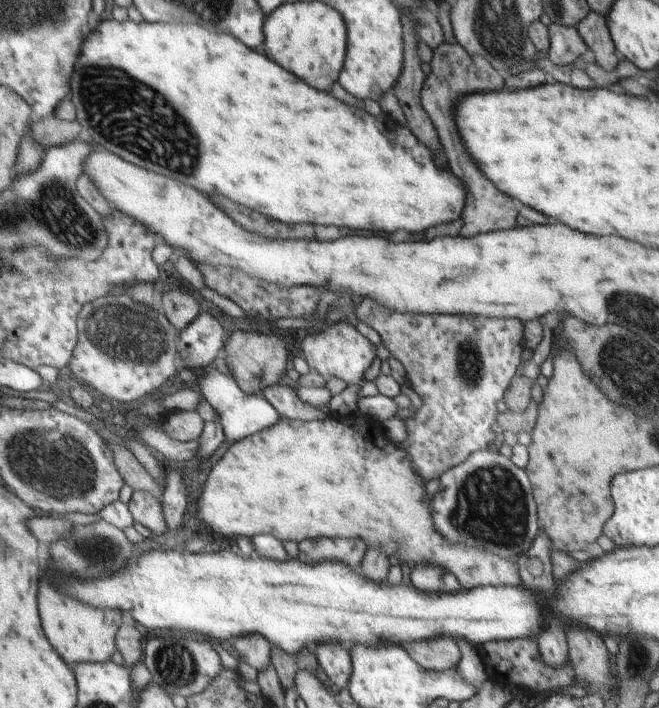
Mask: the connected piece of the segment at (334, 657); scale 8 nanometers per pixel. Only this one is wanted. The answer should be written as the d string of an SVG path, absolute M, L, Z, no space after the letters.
M319 644L317 646L317 662L320 670L325 672L334 687L345 688L353 673L353 663L349 652L339 644Z

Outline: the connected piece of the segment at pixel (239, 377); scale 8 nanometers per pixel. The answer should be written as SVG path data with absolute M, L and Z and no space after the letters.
M233 332L228 334L226 339L224 359L239 388L245 394L253 396L259 391L263 393L270 386L281 384L281 376L285 374L289 364L289 352L285 340L279 336L257 332Z

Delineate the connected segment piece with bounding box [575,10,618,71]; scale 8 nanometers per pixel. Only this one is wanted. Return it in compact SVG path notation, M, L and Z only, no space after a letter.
M589 10L585 18L577 22L575 28L586 44L586 48L593 52L594 62L609 71L615 68L618 60L606 21L607 19L601 14Z

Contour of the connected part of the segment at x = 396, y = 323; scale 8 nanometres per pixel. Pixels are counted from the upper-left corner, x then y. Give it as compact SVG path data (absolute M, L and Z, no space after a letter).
M363 298L354 307L354 315L359 322L373 328L382 345L390 356L396 358L405 371L405 383L415 391L421 399L421 406L416 408L413 416L405 418L405 440L402 441L403 450L407 450L409 462L415 466L419 478L423 483L431 478L439 478L451 466L459 465L475 451L489 448L487 444L495 438L493 436L493 422L497 414L497 402L506 394L509 380L516 376L519 356L521 356L521 338L523 338L523 324L517 318L479 318L479 316L441 316L441 314L399 314L397 311L387 310L382 304Z

